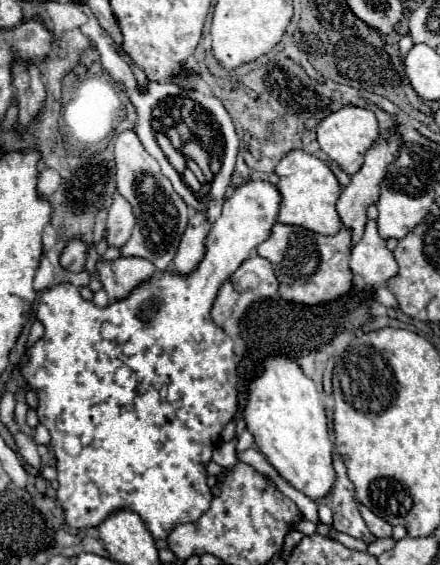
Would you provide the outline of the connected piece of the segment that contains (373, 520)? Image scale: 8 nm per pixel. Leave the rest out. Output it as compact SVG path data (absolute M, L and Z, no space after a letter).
M359 505L359 509L361 509L361 515L363 515L363 519L365 519L369 531L371 531L375 537L379 537L379 539L383 539L383 537L391 537L393 527L391 527L389 523L385 523L381 517L373 515L367 507L361 507L361 505Z

